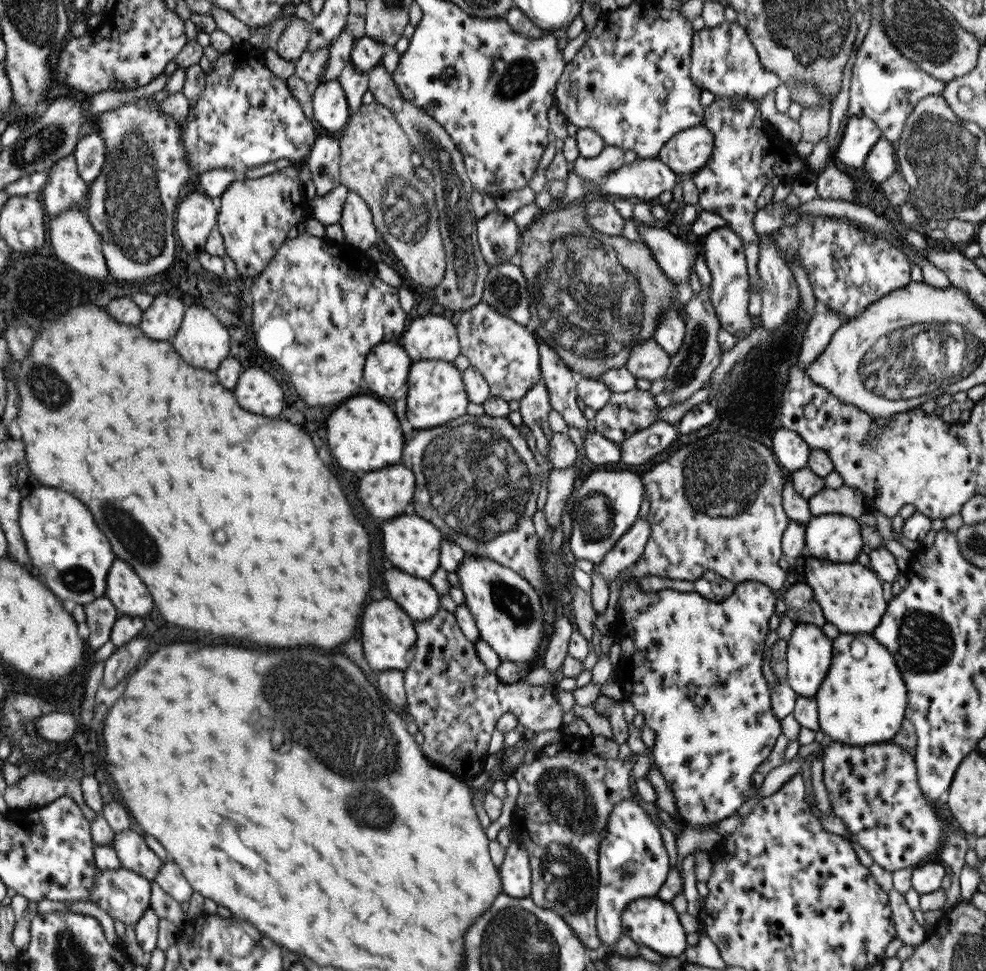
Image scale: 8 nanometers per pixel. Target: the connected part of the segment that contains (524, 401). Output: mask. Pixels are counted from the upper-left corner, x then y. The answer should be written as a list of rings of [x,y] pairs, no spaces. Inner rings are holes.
[[[541,381],[518,400],[518,410],[522,420],[522,426],[529,430],[535,438],[535,450],[543,456],[551,438],[552,432],[547,424],[547,413],[552,408],[549,406],[549,394]]]

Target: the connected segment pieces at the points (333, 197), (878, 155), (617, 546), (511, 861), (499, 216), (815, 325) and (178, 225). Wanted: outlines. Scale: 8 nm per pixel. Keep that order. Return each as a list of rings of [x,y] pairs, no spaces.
[[[339,185],[323,196],[315,196],[308,201],[308,215],[323,224],[323,226],[337,223],[347,193],[347,188]]]
[[[882,137],[879,138],[869,150],[869,154],[865,156],[862,166],[875,182],[883,182],[885,178],[889,178],[893,170],[898,170],[891,143]]]
[[[637,519],[603,556],[600,563],[595,563],[595,572],[601,574],[609,584],[618,577],[621,570],[630,568],[642,555],[647,538],[649,525],[645,519]]]
[[[516,841],[506,847],[503,863],[498,868],[501,893],[511,898],[527,897],[530,891],[530,868],[525,849]]]
[[[493,209],[476,221],[477,249],[492,267],[496,264],[516,263],[520,234],[511,216]]]
[[[816,302],[814,314],[802,334],[796,354],[798,365],[809,366],[824,351],[831,335],[843,324],[842,318],[831,312],[824,304]]]
[[[193,191],[182,195],[176,209],[175,236],[188,253],[204,251],[206,238],[216,224],[216,200]]]

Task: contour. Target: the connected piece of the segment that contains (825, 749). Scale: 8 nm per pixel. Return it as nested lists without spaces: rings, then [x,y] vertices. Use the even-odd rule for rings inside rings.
[[[826,740],[819,752],[822,782],[833,813],[846,826],[849,841],[857,842],[881,869],[893,871],[915,868],[928,861],[941,848],[946,821],[925,801],[916,779],[913,755],[892,742],[851,746]]]

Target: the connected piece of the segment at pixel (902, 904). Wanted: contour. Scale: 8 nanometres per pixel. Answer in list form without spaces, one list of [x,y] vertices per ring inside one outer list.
[[[888,890],[888,903],[897,938],[904,944],[915,947],[927,937],[924,928],[913,919],[912,910],[907,906],[905,897],[895,891]]]

